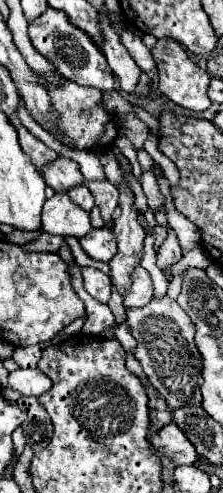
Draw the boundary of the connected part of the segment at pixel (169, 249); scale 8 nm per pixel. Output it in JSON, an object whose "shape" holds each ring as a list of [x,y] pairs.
{"shape":[[[169,230],[169,236],[167,236],[167,240],[165,240],[165,244],[161,246],[159,256],[157,256],[157,266],[159,266],[159,270],[165,274],[167,280],[171,280],[169,268],[171,268],[173,264],[177,264],[177,262],[181,260],[181,256],[183,256],[183,252],[181,252],[181,246],[179,246],[179,242],[177,242],[177,238],[175,238],[175,232]]]}

